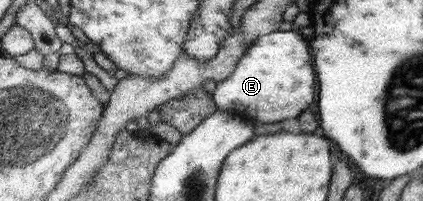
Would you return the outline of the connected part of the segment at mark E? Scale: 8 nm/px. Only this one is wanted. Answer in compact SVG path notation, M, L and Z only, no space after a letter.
M295 27L288 28L287 31L278 29L276 32L259 36L253 40L243 58L236 65L235 71L226 80L217 83L213 99L217 108L222 112L234 112L254 124L274 124L274 122L298 118L306 110L306 106L310 106L314 102L314 82L316 82L314 64L312 64L312 56L310 56L310 50L308 50L308 44L304 42L304 38L300 36Z

